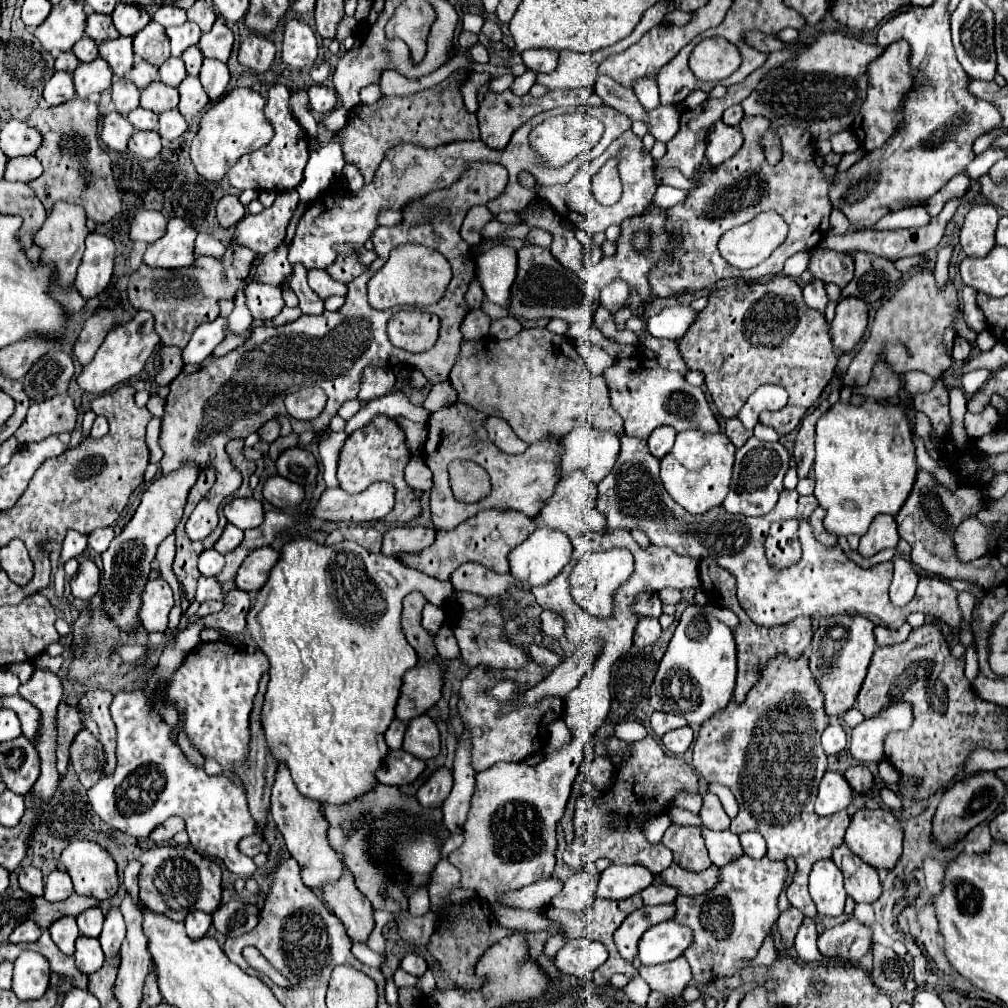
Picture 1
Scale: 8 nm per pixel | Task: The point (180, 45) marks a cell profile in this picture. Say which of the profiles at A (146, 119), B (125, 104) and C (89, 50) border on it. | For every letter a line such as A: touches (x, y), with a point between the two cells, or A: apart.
A: apart
B: apart
C: apart

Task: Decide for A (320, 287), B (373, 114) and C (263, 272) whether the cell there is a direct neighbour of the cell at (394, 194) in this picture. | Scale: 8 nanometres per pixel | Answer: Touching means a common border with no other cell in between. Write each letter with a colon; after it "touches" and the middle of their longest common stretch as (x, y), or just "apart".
A: touches (316, 268)
B: touches (421, 147)
C: touches (287, 257)

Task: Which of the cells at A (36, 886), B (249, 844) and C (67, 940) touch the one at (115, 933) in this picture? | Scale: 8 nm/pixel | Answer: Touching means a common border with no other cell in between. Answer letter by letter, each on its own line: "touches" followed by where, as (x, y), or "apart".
A: apart
B: apart
C: apart

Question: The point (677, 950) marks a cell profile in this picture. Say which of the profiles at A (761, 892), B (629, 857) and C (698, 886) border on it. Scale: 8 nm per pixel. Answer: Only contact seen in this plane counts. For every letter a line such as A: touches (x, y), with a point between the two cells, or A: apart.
A: touches (689, 929)
B: apart
C: apart

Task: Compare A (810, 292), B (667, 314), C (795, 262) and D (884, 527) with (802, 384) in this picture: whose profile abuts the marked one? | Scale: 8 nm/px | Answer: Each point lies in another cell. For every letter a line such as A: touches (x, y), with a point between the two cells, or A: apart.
A: touches (805, 302)
B: touches (688, 329)
C: touches (788, 276)
D: apart

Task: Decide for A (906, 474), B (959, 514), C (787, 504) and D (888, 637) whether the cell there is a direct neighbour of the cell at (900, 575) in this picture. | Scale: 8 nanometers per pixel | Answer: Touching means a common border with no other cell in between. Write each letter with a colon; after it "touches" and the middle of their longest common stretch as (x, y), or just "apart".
A: apart
B: touches (913, 564)
C: touches (889, 586)
D: apart

